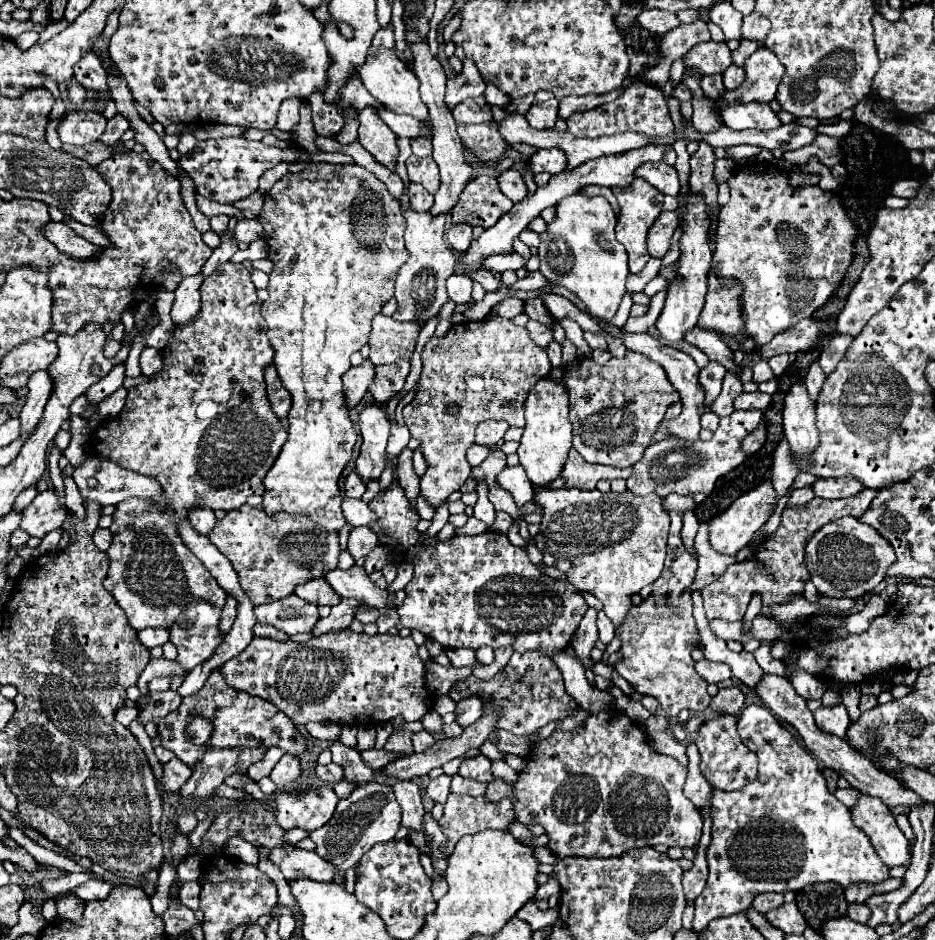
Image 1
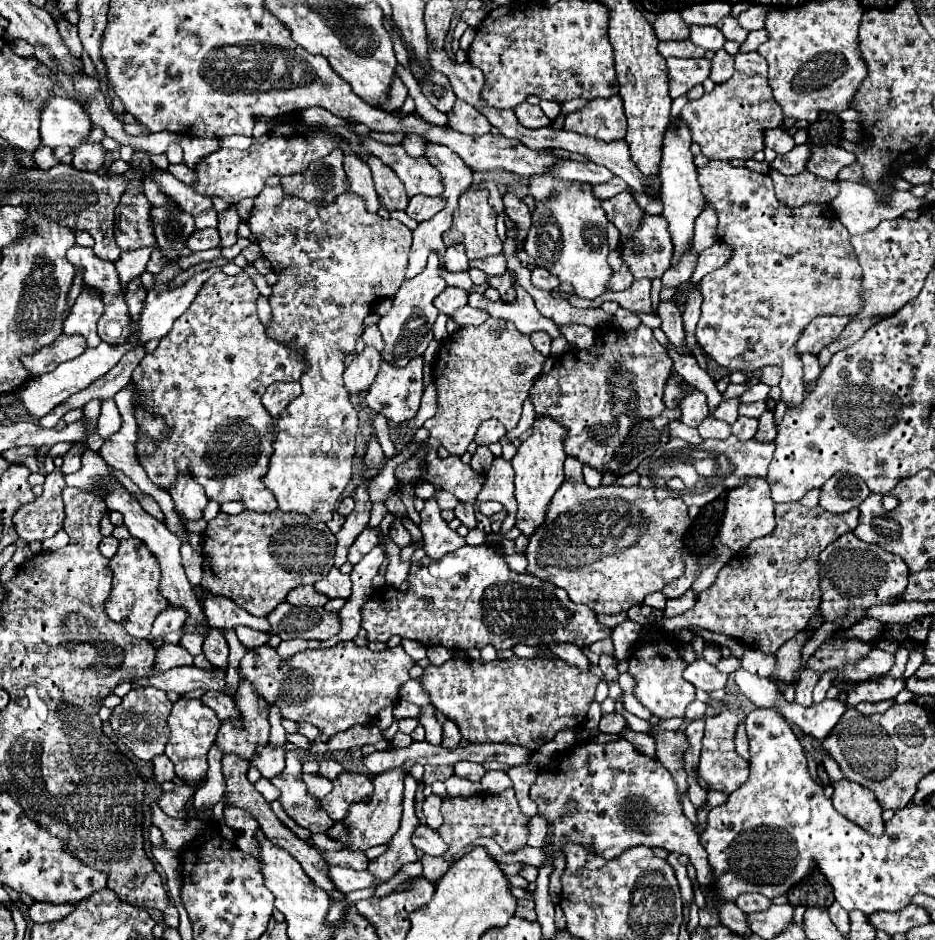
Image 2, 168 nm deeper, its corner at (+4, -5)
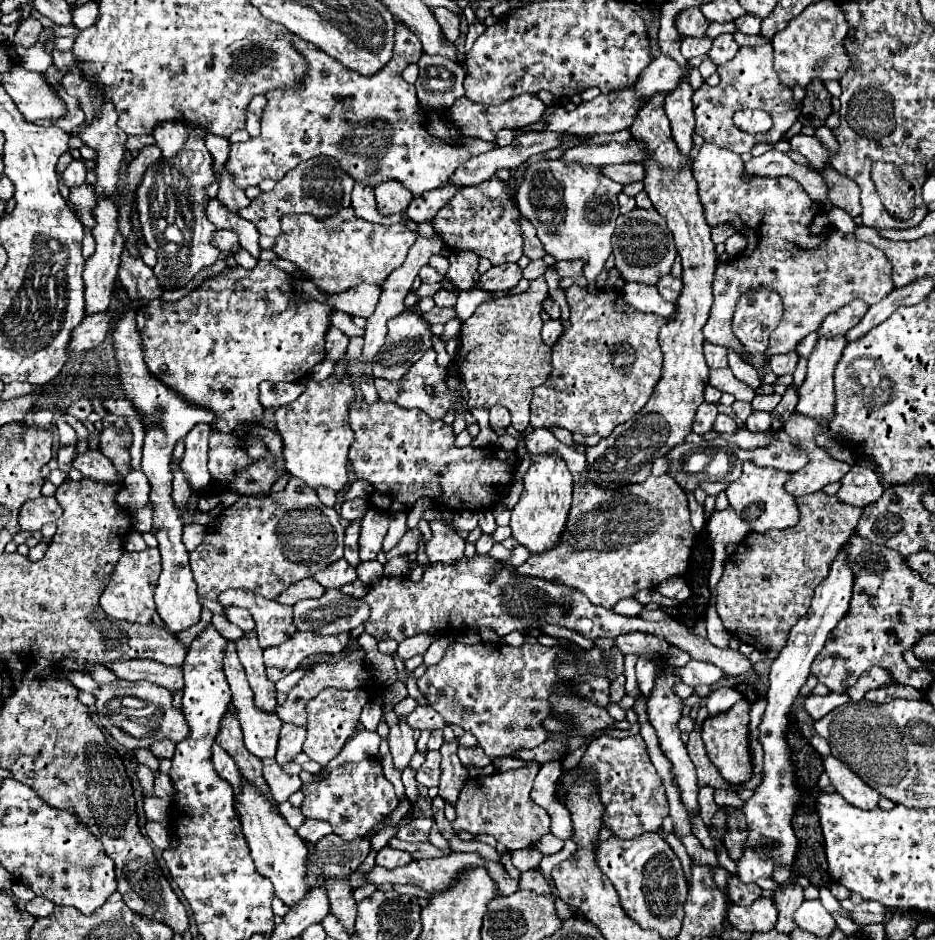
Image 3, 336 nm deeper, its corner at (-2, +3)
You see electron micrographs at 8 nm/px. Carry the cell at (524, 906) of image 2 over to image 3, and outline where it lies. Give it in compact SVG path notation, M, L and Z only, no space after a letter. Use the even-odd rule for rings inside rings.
M536 867L536 869L524 871L524 873L520 875L520 889L530 889L530 891L534 891L534 893L546 895L546 893L550 893L550 883L548 883L546 877L542 875L540 867Z

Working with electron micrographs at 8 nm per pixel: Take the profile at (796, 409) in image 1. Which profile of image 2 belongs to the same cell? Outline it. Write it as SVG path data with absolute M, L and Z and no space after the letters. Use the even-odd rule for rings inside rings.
M710 161L706 167L700 167L698 173L706 205L712 203L718 211L718 239L732 251L732 257L720 269L708 273L698 283L704 297L702 315L696 325L698 345L730 371L750 373L766 365L782 367L782 401L788 409L794 409L806 397L802 361L794 347L796 337L800 337L802 329L814 317L852 315L860 307L860 265L850 245L850 233L826 203L808 203L794 209L786 207L776 199L772 179L748 167L730 167L728 161Z

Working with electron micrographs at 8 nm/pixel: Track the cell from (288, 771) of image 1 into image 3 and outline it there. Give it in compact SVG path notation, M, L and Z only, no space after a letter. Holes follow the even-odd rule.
M230 641L230 645L226 647L226 659L224 659L224 673L226 673L226 679L228 679L228 685L230 685L230 691L232 691L232 705L236 707L236 717L240 721L240 727L244 731L244 743L246 743L246 749L260 757L260 759L268 759L268 757L274 757L276 753L276 745L278 745L278 729L282 725L282 721L278 719L276 713L266 713L262 709L258 709L254 705L254 699L252 699L252 693L250 693L250 687L248 687L248 681L246 681L246 673L238 661L238 655L234 653L234 641Z

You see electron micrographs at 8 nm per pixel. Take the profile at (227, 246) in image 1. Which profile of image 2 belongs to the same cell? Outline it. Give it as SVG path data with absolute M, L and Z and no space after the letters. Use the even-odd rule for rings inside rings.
M232 205L228 211L218 215L218 231L220 231L220 247L232 247L238 239L236 227L240 223L240 217L236 213L236 205Z

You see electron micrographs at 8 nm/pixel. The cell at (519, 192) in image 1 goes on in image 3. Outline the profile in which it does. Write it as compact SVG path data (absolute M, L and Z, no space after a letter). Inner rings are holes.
M520 219L520 225L522 225L522 235L524 235L524 255L534 261L534 259L544 259L544 249L542 249L542 243L540 239L536 237L536 229L532 227L530 221L526 219Z

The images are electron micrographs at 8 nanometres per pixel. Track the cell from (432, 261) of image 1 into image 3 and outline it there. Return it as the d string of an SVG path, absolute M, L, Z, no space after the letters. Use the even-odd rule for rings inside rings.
M424 297L416 303L420 307L418 313L412 313L412 311L404 311L400 313L398 317L390 319L388 321L388 333L386 333L386 343L382 345L382 349L376 353L374 361L372 361L372 377L382 377L382 379L388 379L388 381L394 381L394 379L400 379L408 369L410 365L414 365L422 353L426 349L432 347L432 331L430 331L430 323L426 323L422 319L422 313L430 311L434 307L434 301L432 297Z

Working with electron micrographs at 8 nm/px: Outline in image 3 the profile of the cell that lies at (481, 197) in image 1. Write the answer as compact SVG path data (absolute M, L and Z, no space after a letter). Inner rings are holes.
M493 176L488 181L482 183L482 185L476 185L476 187L466 187L462 189L462 193L456 193L438 213L436 217L432 219L434 223L434 231L436 235L440 235L446 243L446 247L450 251L472 251L476 253L478 257L486 257L490 259L492 265L502 265L502 263L516 263L520 257L522 257L522 231L520 231L520 225L518 225L518 219L520 219L520 211L516 207L516 203L512 201L510 193L508 193L508 187L506 183L502 183L500 179Z

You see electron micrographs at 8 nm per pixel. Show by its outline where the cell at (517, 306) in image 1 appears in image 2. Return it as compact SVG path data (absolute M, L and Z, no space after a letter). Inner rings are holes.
M470 305L462 307L462 309L456 311L452 317L456 319L458 325L480 325L480 323L486 323L486 321L490 319L488 311L476 309L476 307L470 307Z

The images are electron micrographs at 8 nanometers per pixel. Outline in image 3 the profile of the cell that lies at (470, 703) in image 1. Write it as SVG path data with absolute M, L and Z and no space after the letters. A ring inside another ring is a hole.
M458 741L444 743L440 749L440 753L442 753L442 777L440 777L440 785L438 785L438 789L440 789L438 795L450 805L456 805L458 793L460 793L462 785L468 781L468 771L460 763L456 749L458 749Z

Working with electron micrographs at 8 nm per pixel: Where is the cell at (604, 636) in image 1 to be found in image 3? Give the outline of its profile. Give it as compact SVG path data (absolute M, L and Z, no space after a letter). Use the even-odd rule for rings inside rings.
M618 677L618 681L614 681L614 685L610 685L610 703L620 703L620 699L626 695L624 691L624 681L626 677Z

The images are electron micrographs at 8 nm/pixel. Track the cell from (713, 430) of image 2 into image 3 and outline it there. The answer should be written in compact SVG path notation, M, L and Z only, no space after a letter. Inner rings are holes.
M718 415L716 423L714 423L714 431L718 431L718 433L736 433L738 427L728 415Z

